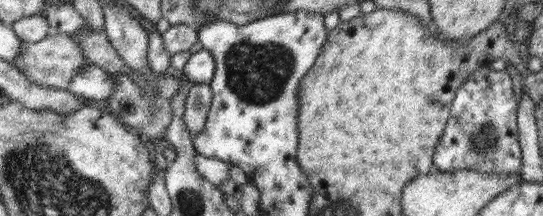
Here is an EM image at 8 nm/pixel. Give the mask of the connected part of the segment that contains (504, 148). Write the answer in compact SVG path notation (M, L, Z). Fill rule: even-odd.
M492 66L475 70L455 92L446 129L434 152L434 170L475 170L499 172L507 177L520 176L522 150L518 141L517 108L518 99L508 71L496 71Z

